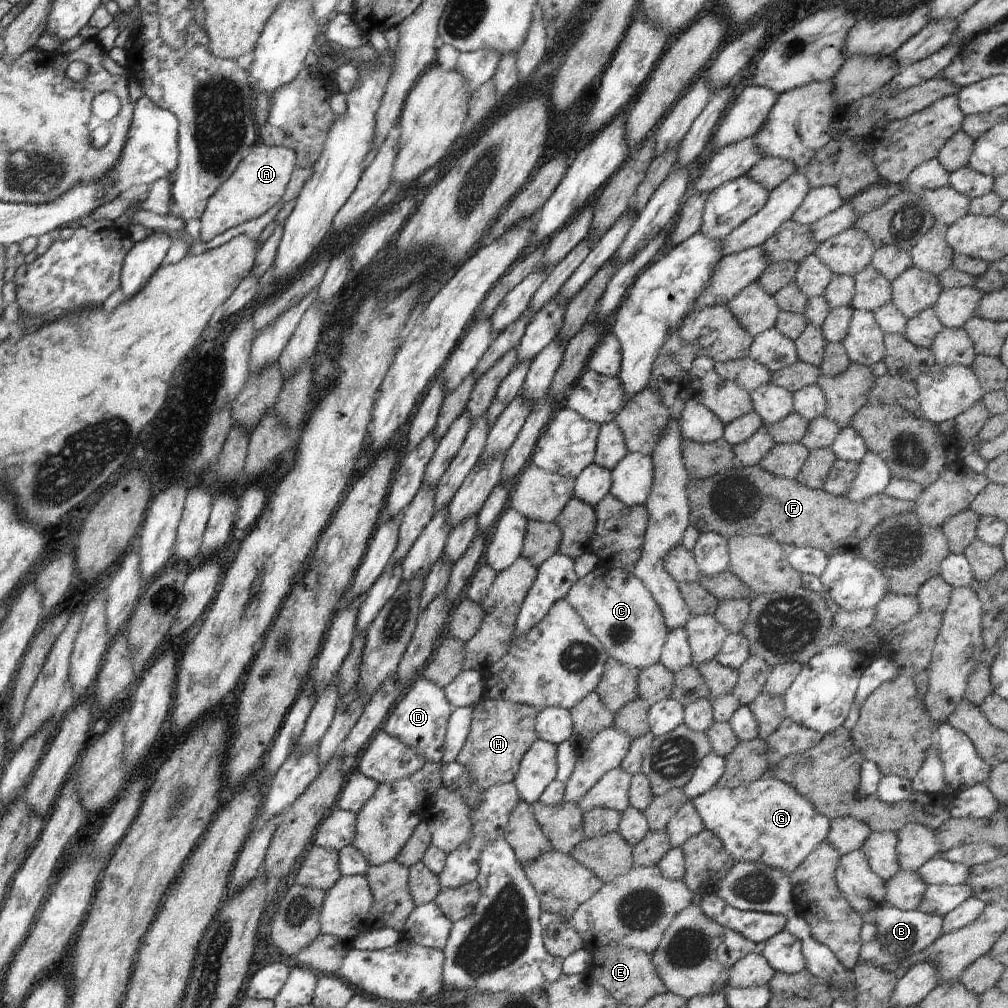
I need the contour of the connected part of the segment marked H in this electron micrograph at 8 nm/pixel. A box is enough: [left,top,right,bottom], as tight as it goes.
[456,696,540,791]

